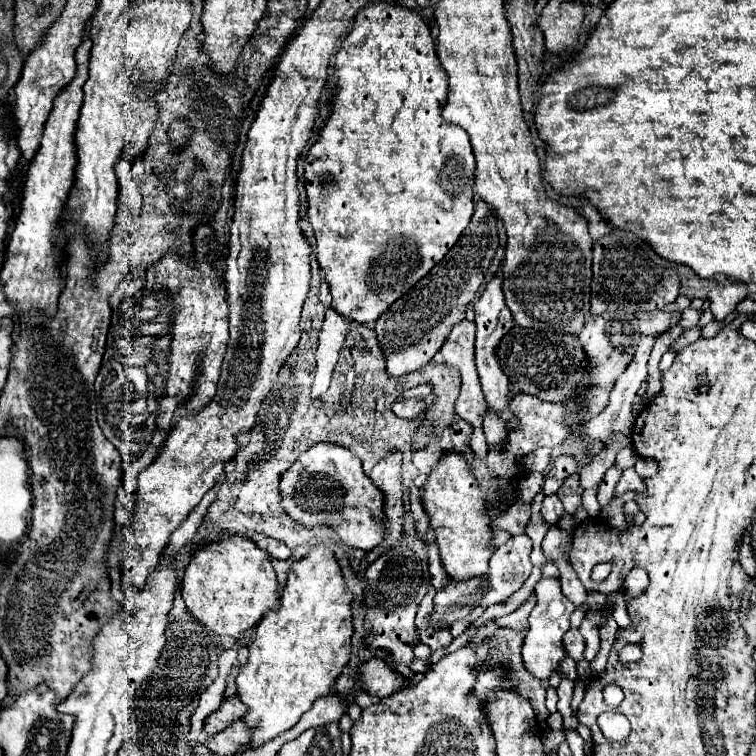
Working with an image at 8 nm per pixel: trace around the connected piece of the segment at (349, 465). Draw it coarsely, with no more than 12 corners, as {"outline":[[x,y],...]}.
{"outline":[[335,443],[281,477],[281,507],[349,547],[383,541],[381,491]]}

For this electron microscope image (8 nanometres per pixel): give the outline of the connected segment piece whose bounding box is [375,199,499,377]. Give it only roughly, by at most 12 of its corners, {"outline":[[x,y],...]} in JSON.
{"outline":[[485,201],[377,321],[387,375],[427,365],[497,251]]}

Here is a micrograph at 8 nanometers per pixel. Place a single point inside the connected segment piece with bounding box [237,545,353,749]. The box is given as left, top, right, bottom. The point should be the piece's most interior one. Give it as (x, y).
(299, 651)

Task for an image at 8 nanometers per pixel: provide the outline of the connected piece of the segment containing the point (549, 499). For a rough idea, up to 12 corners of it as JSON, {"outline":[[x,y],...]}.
{"outline":[[547,495],[541,515],[547,525],[555,525],[563,513],[557,495]]}

